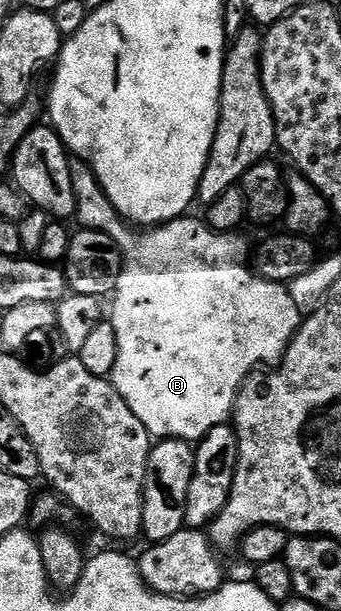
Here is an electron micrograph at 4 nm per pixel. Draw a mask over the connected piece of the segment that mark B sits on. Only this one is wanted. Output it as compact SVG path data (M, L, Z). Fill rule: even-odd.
M72 158L71 176L73 177L73 193L75 194L74 218L79 219L78 226L88 231L100 231L113 237L113 241L123 254L121 281L117 281L117 289L109 303L109 321L113 325L113 333L117 333L117 349L119 350L117 365L113 365L109 376L111 384L115 386L117 393L121 393L125 405L129 405L129 409L133 409L137 421L141 421L141 425L145 425L152 440L183 439L186 443L198 444L199 440L205 438L209 432L224 426L232 418L239 388L247 379L251 378L253 372L258 368L255 366L258 363L275 365L283 358L293 337L299 332L301 316L297 304L293 302L293 297L287 292L284 284L270 283L269 280L261 278L259 272L253 269L251 264L253 255L250 250L247 252L247 243L242 239L242 234L220 233L207 226L202 218L191 219L192 217L174 219L172 223L164 223L150 229L136 229L125 222L123 216L117 213L117 209L109 201L109 197L105 197L101 185L88 163Z

